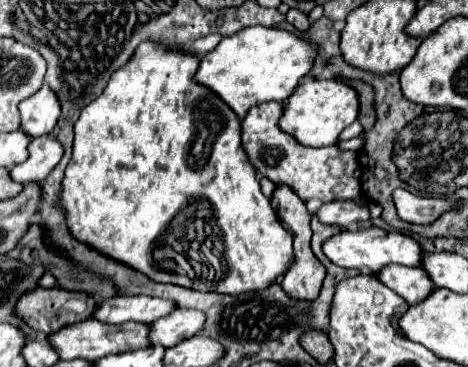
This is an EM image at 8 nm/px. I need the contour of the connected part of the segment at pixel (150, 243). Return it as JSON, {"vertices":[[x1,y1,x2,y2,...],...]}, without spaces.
{"vertices":[[140,43,140,47,136,47,136,55,132,55,124,67,112,73,112,79,108,81,108,87,102,91,102,95,82,109,82,115,74,125,74,153,62,181,64,191,60,203,68,213,68,229,72,235,76,235,78,241,92,245,108,257,120,257,118,261,124,261,158,283,172,283,192,287,196,291,216,291,228,295,266,289,276,281,278,275,288,269,288,263,292,263,292,235,282,227,276,211,270,205,270,199,260,191,256,169,252,163,248,163,240,143,240,119,212,89,196,85,194,73,198,65,200,55,182,51,178,47,156,47,156,43]]}

